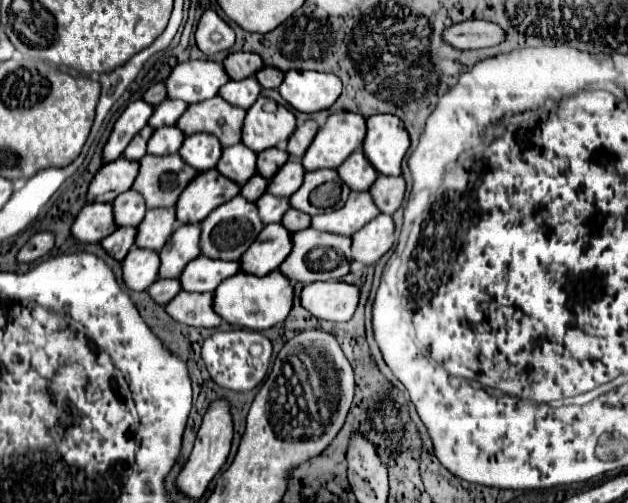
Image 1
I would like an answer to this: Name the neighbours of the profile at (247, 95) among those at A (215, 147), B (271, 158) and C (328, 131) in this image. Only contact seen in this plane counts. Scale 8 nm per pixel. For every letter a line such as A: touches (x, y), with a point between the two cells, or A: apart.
A: apart
B: apart
C: apart

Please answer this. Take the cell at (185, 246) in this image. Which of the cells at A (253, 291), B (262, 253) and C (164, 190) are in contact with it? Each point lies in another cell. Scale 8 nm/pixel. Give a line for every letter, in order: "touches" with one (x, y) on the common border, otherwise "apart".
A: apart
B: apart
C: apart

